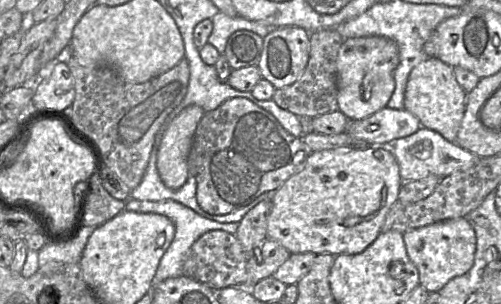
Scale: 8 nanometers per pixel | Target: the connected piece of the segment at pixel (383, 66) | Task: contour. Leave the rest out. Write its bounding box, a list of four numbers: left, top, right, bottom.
[337,36,398,120]

